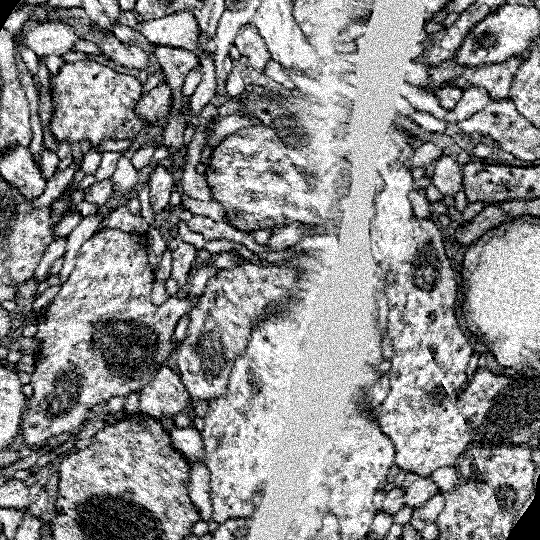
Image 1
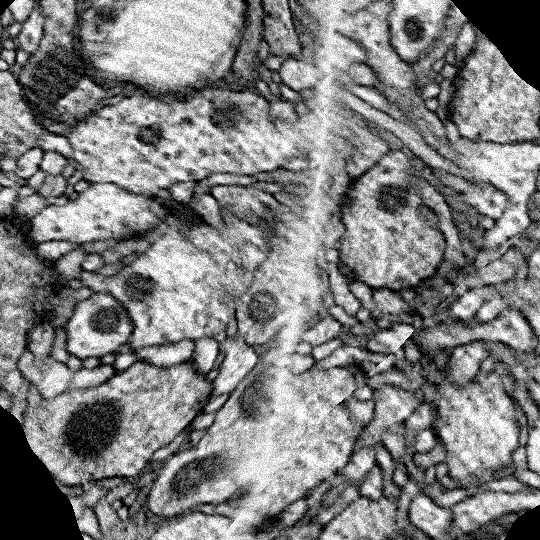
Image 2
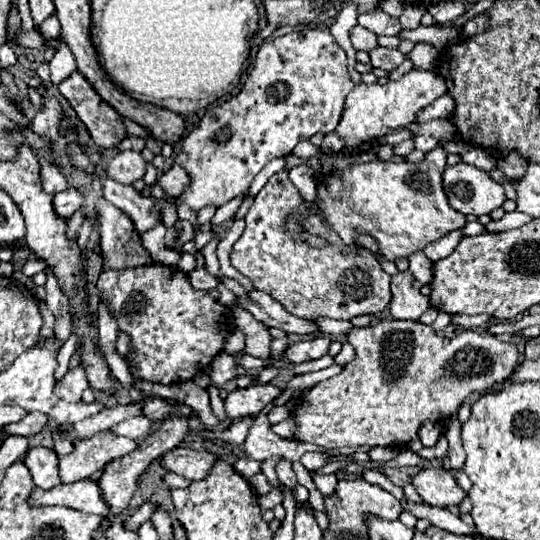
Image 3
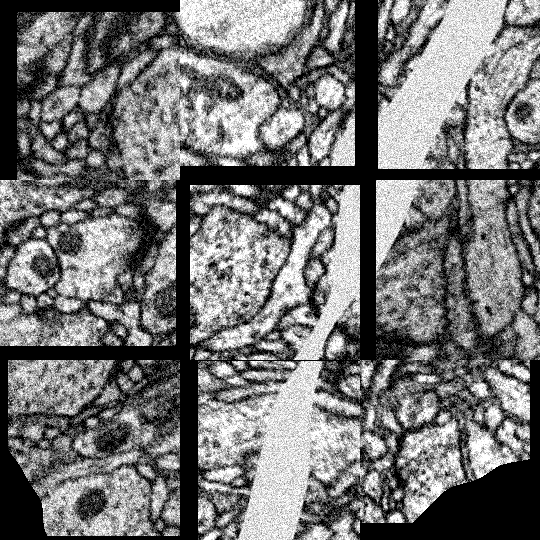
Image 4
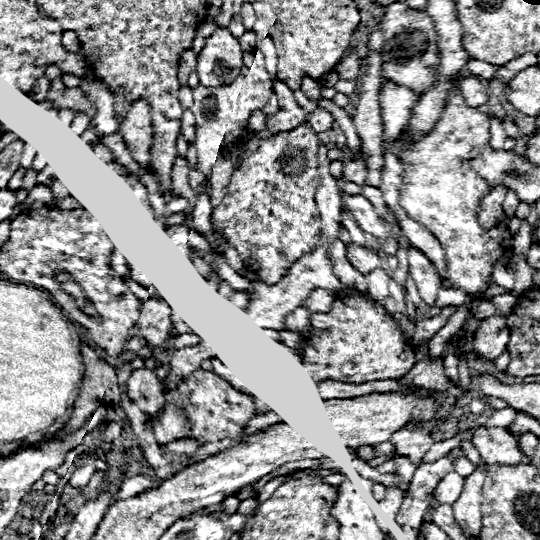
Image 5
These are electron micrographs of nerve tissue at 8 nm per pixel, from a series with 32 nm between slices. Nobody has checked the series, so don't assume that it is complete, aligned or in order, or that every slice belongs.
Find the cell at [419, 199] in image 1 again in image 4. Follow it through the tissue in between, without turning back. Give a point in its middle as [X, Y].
[281, 129]

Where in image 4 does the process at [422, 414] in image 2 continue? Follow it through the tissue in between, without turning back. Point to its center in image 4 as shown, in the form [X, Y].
[388, 421]

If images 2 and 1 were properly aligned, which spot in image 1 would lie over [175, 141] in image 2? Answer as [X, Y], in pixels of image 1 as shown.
[429, 373]

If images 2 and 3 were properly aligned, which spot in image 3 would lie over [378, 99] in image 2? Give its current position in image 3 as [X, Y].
[71, 234]

